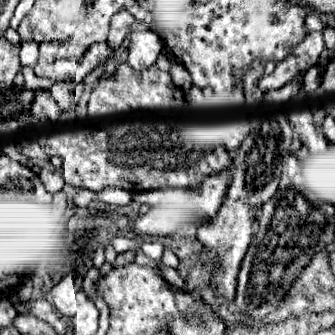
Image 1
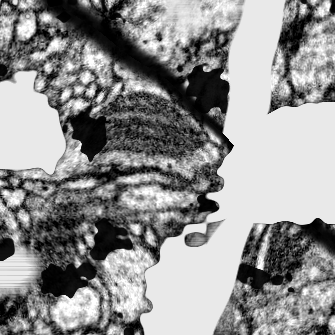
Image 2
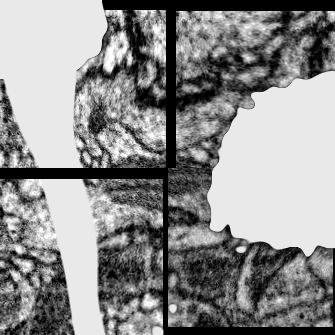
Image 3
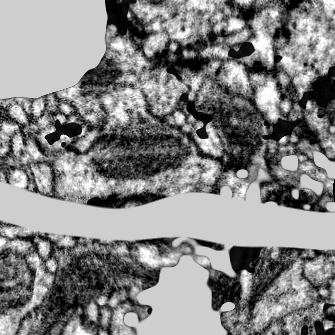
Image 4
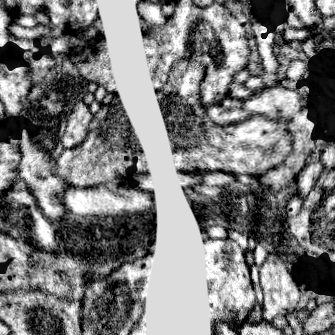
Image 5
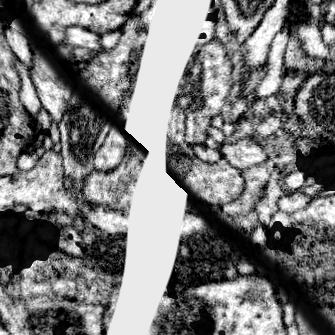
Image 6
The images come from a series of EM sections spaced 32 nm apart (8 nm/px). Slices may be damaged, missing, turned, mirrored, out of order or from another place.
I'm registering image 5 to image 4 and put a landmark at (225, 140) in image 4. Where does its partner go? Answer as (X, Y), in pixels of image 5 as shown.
(60, 129)

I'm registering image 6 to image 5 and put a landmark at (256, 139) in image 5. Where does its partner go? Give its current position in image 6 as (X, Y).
(222, 176)

